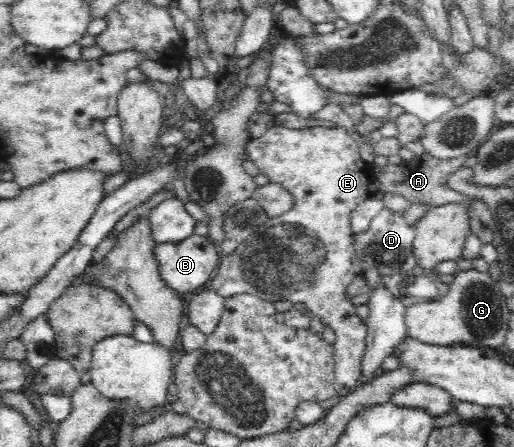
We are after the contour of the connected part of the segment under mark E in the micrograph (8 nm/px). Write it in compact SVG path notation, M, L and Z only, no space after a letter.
M273 126L261 138L252 139L246 144L249 159L255 163L259 174L267 176L271 183L283 186L293 195L293 208L277 218L267 220L249 238L238 244L232 254L221 255L215 275L209 282L209 289L225 299L248 294L271 303L277 300L290 300L295 305L305 303L336 335L334 386L336 397L341 399L350 396L360 387L363 377L361 364L368 334L368 327L344 293L347 285L362 274L363 268L353 250L350 216L358 204L378 192L372 165L359 157L359 144L351 136L345 127L286 129Z

